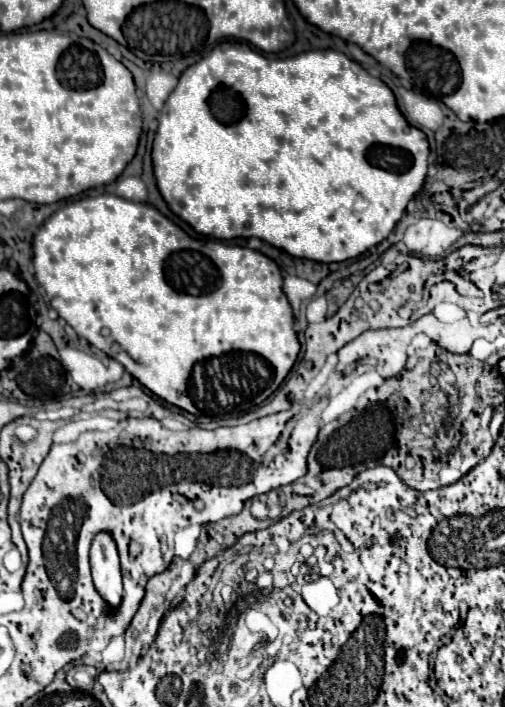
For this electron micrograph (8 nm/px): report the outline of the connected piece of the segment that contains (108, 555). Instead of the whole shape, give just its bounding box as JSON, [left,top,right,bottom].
[90,531,122,607]

